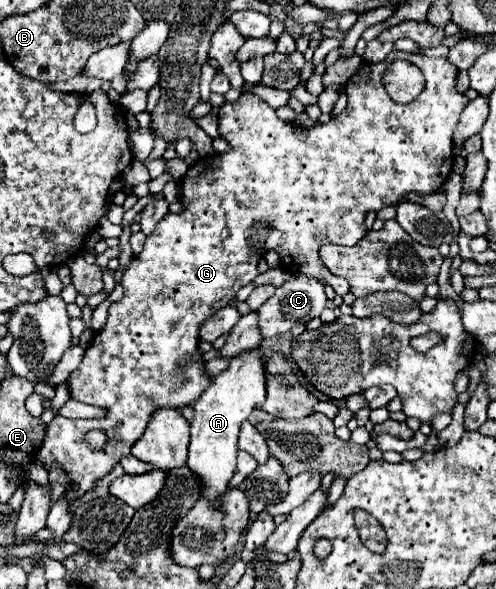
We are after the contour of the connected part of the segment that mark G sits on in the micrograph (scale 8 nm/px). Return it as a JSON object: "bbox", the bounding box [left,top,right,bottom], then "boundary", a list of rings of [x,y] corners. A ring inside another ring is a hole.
{"bbox":[37,50,469,504],"boundary":[[[391,50],[389,56],[377,64],[365,64],[347,84],[345,84],[345,92],[347,92],[347,108],[337,114],[331,122],[327,124],[315,124],[313,128],[305,130],[305,128],[299,128],[295,124],[289,124],[289,122],[281,122],[275,114],[275,110],[263,102],[261,98],[257,98],[255,94],[251,92],[243,92],[239,100],[235,102],[225,102],[219,110],[219,130],[221,130],[221,136],[225,140],[229,140],[229,144],[233,146],[231,152],[227,154],[221,154],[221,156],[213,156],[213,158],[203,158],[203,160],[197,160],[189,170],[187,174],[183,176],[181,180],[181,202],[185,206],[185,212],[183,214],[169,214],[165,216],[157,228],[153,230],[153,234],[147,236],[145,240],[145,248],[139,256],[135,256],[131,260],[131,264],[127,266],[123,278],[121,278],[121,286],[123,286],[123,298],[119,302],[113,302],[109,306],[109,318],[107,318],[107,324],[103,330],[99,330],[95,336],[93,336],[93,342],[89,344],[89,348],[85,350],[85,356],[83,356],[83,362],[79,364],[79,368],[75,372],[71,372],[69,380],[67,380],[67,386],[69,386],[69,394],[73,400],[79,400],[79,402],[85,402],[85,404],[95,404],[95,406],[103,406],[109,410],[109,414],[103,418],[103,420],[67,420],[67,418],[61,418],[61,416],[55,416],[51,420],[51,424],[47,426],[47,436],[45,436],[45,444],[39,448],[37,452],[37,458],[39,462],[45,466],[45,470],[49,472],[51,468],[61,468],[67,476],[67,484],[65,484],[65,492],[63,492],[63,498],[73,504],[79,496],[87,494],[89,490],[95,488],[95,484],[107,476],[113,466],[131,452],[131,446],[143,436],[151,416],[159,410],[159,408],[185,408],[185,406],[193,406],[201,392],[205,392],[205,388],[211,384],[211,376],[207,374],[205,370],[205,360],[203,360],[203,354],[199,350],[199,328],[203,326],[203,322],[213,316],[217,310],[225,308],[227,304],[231,304],[235,300],[235,294],[241,286],[249,284],[255,280],[255,276],[259,274],[257,270],[257,264],[259,260],[263,258],[263,254],[267,250],[275,250],[280,255],[280,262],[284,265],[285,269],[294,271],[294,273],[303,272],[303,274],[309,274],[309,276],[317,276],[317,280],[323,280],[323,284],[331,284],[335,288],[335,292],[339,296],[345,296],[349,292],[349,282],[345,278],[339,278],[335,274],[331,274],[325,264],[321,262],[319,258],[319,250],[321,246],[325,244],[343,244],[343,246],[355,246],[365,234],[367,234],[367,228],[365,228],[365,214],[371,212],[371,210],[381,210],[383,206],[389,206],[389,204],[397,204],[399,198],[407,192],[419,192],[419,194],[431,194],[433,190],[441,188],[443,182],[447,180],[447,176],[451,174],[451,166],[453,166],[453,152],[451,152],[451,136],[459,124],[459,116],[461,112],[465,110],[465,106],[469,104],[469,98],[465,94],[459,94],[455,90],[455,78],[457,78],[457,68],[447,60],[447,58],[429,58],[429,56],[421,56],[421,54],[405,54],[405,52],[399,52],[399,50]],[[395,58],[403,58],[411,64],[415,64],[425,80],[427,80],[427,86],[425,90],[409,104],[399,104],[395,100],[391,100],[391,96],[385,92],[385,84],[383,84],[383,74],[385,70],[391,66],[391,62]],[[93,428],[99,428],[99,430],[105,430],[107,432],[107,438],[109,438],[109,446],[105,446],[105,450],[101,452],[91,452],[85,444],[83,444],[83,436],[87,430],[93,430]]]}

